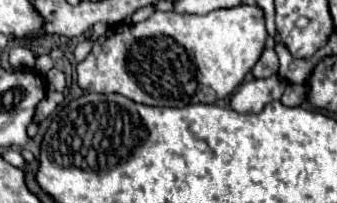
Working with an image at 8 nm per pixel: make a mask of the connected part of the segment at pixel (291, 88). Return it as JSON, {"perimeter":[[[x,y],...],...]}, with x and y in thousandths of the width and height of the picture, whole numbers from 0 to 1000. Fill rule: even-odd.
{"perimeter":[[[852,419],[846,458],[834,478],[834,507],[840,517],[858,517],[858,527],[893,517],[911,488],[911,458],[917,458],[917,429],[911,419]]]}

